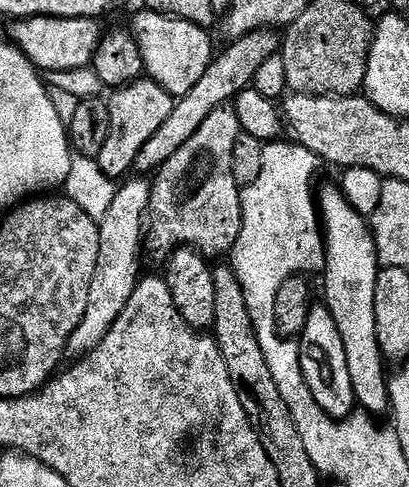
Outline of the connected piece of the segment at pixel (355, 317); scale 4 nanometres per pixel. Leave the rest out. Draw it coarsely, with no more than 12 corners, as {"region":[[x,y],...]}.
{"region":[[320,189],[325,297],[353,399],[390,411],[370,221]]}

